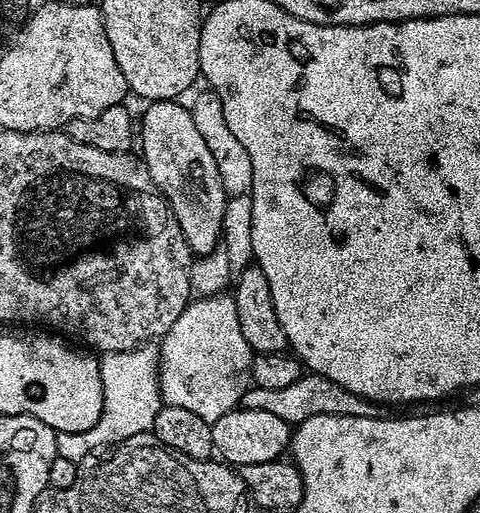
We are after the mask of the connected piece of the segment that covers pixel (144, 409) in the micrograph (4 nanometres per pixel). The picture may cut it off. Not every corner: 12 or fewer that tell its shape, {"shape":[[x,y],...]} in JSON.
{"shape":[[145,344],[99,363],[102,416],[57,433],[57,455],[149,433],[162,405],[160,352]]}

